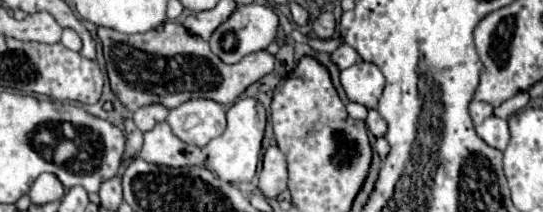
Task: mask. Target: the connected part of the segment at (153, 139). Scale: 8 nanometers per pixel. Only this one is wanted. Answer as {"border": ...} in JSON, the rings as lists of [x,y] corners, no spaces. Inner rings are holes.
{"border":[[[161,121],[155,125],[155,129],[145,133],[145,143],[141,149],[141,159],[153,165],[163,167],[191,167],[191,165],[203,165],[203,151],[195,145],[183,143],[179,137],[173,135],[171,127]]]}

